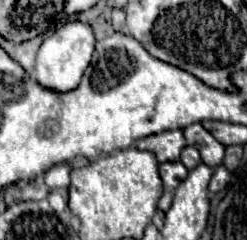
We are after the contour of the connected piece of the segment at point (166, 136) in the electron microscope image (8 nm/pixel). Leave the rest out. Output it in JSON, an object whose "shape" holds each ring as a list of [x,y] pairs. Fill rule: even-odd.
{"shape":[[[168,130],[168,132],[152,134],[136,142],[138,150],[152,152],[160,164],[180,160],[180,152],[184,146],[186,146],[186,140],[184,140],[182,130]]]}

